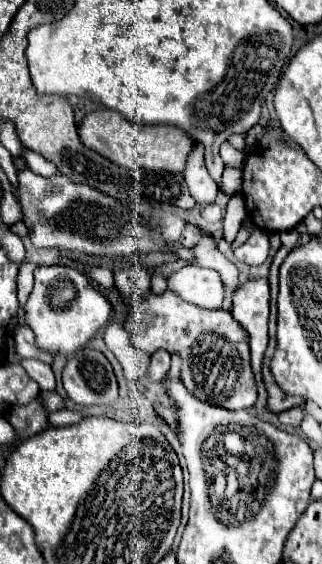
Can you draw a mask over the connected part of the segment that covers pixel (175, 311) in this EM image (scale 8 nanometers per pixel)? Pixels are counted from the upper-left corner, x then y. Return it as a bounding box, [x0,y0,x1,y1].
[124,289,258,409]

